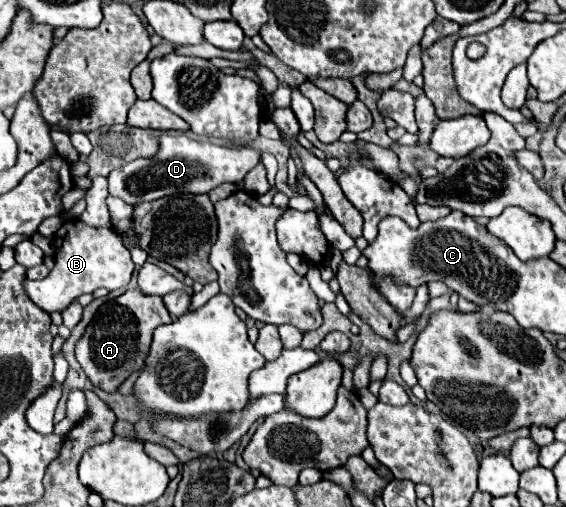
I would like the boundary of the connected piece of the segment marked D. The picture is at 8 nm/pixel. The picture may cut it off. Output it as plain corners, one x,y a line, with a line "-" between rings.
162,136
160,150
154,158
138,158
126,166
112,170
108,176
108,190
126,204
140,204
172,196
180,192
202,194
224,182
242,182
242,178
260,162
260,154
250,146
222,148
210,142
196,142
188,136

